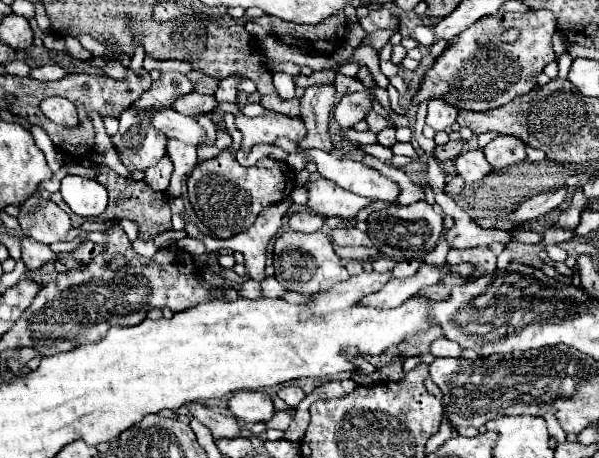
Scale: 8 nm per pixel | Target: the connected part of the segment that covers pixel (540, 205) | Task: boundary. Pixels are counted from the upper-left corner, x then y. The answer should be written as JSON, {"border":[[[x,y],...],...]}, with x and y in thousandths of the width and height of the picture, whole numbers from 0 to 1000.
{"border":[[[947,404],[930,413],[930,417],[920,417],[920,421],[900,421],[880,439],[873,439],[866,448],[866,456],[860,456],[856,465],[850,465],[846,474],[856,478],[856,483],[893,483],[913,465],[920,465],[923,456],[930,456],[940,439],[943,439],[943,426],[947,426]]]}

